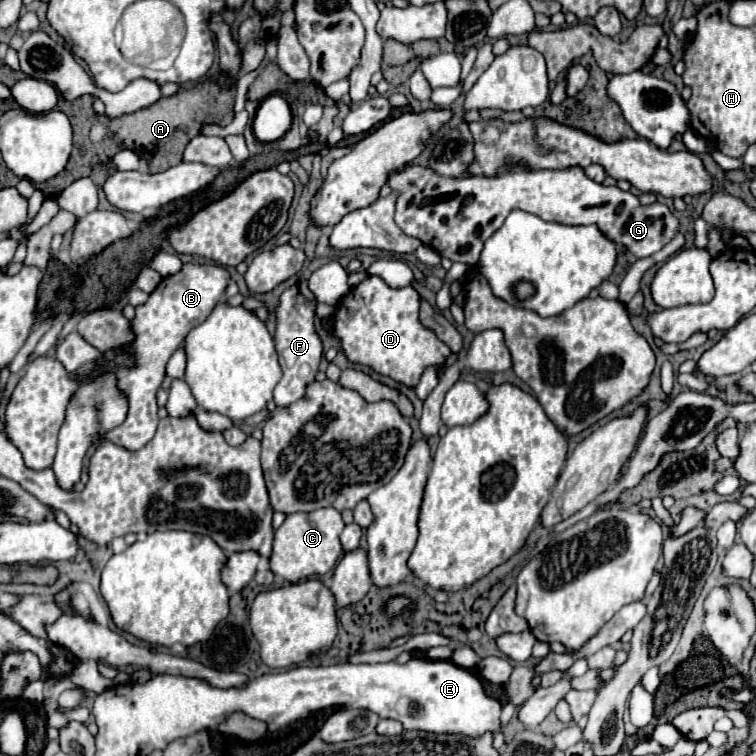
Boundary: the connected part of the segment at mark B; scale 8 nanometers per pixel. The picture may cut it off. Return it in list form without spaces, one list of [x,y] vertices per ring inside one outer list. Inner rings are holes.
[[[186,263],[180,273],[162,279],[156,291],[150,295],[146,305],[136,307],[136,317],[132,321],[132,331],[136,335],[132,343],[132,353],[136,359],[134,369],[114,369],[118,375],[118,385],[130,397],[130,409],[126,421],[108,431],[106,439],[126,449],[140,449],[144,447],[156,433],[158,425],[158,405],[156,405],[156,391],[166,375],[166,361],[170,355],[182,345],[184,337],[204,323],[204,319],[212,313],[212,309],[224,301],[224,291],[228,287],[230,275],[222,265],[192,265]]]

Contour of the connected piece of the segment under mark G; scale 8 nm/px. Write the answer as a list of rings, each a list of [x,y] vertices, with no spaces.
[[[406,167],[398,173],[392,173],[388,179],[388,185],[398,195],[396,203],[396,225],[410,237],[420,239],[424,245],[438,251],[442,257],[450,261],[460,261],[466,265],[476,265],[484,241],[502,227],[504,219],[510,211],[522,209],[528,213],[538,215],[544,221],[554,221],[562,225],[596,225],[602,235],[616,243],[618,247],[624,247],[626,253],[632,259],[644,259],[652,253],[660,251],[664,245],[668,245],[674,235],[678,233],[678,219],[672,215],[672,211],[662,203],[642,205],[638,195],[630,191],[622,191],[616,185],[608,187],[602,183],[592,181],[582,167],[568,167],[568,169],[540,169],[540,171],[510,171],[500,177],[444,177],[436,175],[428,167]]]

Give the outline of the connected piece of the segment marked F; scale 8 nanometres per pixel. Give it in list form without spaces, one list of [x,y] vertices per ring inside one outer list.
[[[300,279],[296,285],[282,291],[280,301],[276,305],[276,331],[274,331],[274,343],[280,359],[280,367],[284,371],[282,379],[274,387],[274,403],[276,407],[288,407],[294,401],[302,399],[306,393],[306,387],[314,381],[318,373],[318,365],[324,353],[322,339],[316,331],[314,319],[316,319],[316,297],[308,289],[308,281]]]

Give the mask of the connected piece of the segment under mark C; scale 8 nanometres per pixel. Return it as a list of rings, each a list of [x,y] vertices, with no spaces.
[[[326,507],[314,513],[288,515],[282,527],[274,533],[274,551],[270,557],[272,573],[284,577],[288,583],[298,583],[302,579],[328,573],[342,557],[342,545],[338,539],[342,529],[344,521],[334,507]]]

